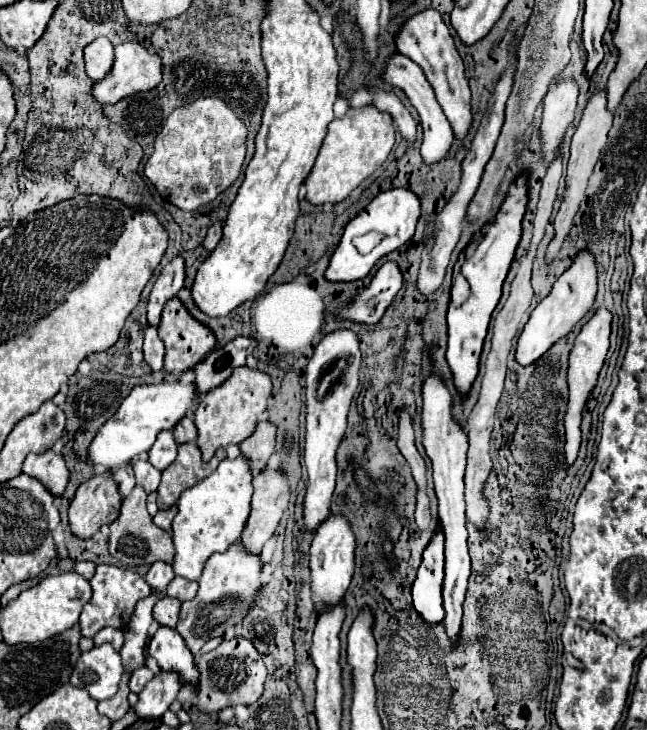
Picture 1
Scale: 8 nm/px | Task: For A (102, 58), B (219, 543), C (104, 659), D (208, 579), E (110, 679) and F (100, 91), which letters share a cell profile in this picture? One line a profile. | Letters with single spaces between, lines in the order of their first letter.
A
B
C E
D
F

